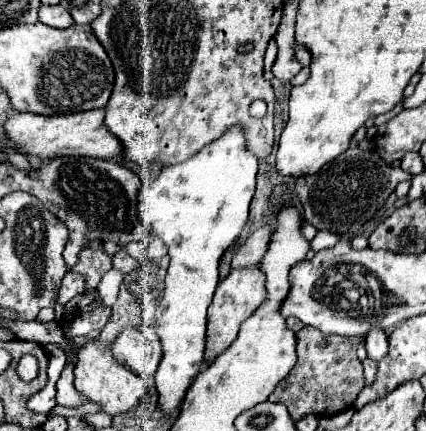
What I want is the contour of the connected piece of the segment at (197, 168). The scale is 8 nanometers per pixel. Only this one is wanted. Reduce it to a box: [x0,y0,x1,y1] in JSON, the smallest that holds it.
[138,125,258,415]

